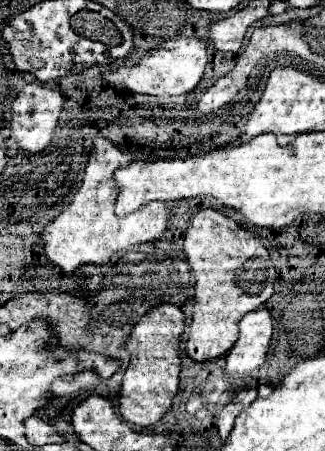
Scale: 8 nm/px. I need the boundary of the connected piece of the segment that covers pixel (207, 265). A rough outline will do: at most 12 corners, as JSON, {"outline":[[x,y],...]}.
{"outline":[[215,209],[183,231],[195,277],[187,355],[233,347],[273,295],[269,251]]}

